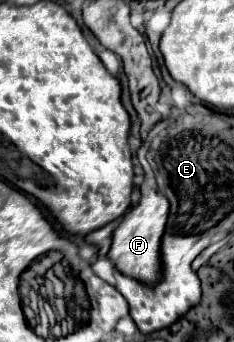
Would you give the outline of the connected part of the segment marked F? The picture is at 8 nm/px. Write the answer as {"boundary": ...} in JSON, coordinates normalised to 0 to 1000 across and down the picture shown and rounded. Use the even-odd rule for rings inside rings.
{"boundary":[[[598,427],[581,439],[581,462],[615,497],[615,532],[598,538],[598,591],[547,626],[530,626],[521,649],[487,673],[462,760],[479,760],[487,778],[521,801],[564,807],[598,825],[615,819],[615,830],[650,830],[684,807],[684,696],[692,696],[692,678],[709,661],[726,596],[709,585],[709,573],[692,573],[692,561],[667,544],[658,503],[650,503],[641,480],[624,474],[624,433],[615,427]]]}

